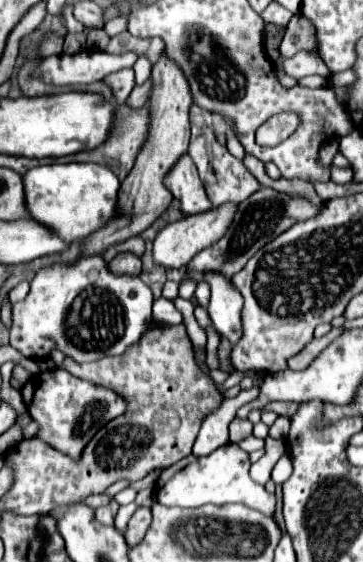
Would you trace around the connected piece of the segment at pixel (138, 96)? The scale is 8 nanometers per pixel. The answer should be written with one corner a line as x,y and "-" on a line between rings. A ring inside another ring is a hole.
147,81
147,83
141,85
141,87
135,87
135,89
131,91
129,99
127,99
127,105
129,105
131,109
141,109
141,107
147,103
147,99
149,99
149,89
151,89
151,81

